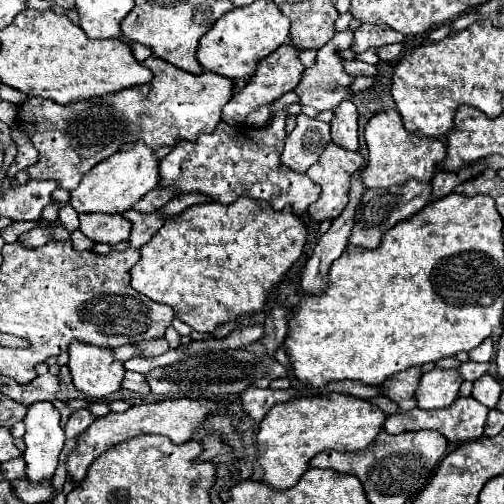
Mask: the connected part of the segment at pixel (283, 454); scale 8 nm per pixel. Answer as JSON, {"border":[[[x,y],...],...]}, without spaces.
{"border":[[[315,395],[299,397],[287,403],[275,403],[257,431],[257,463],[263,469],[259,481],[271,489],[281,491],[293,487],[307,471],[309,461],[327,449],[335,451],[359,451],[373,443],[385,423],[385,413],[365,399],[351,395]]]}

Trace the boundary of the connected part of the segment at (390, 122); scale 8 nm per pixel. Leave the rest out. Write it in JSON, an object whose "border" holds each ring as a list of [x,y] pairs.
{"border":[[[385,109],[377,113],[365,127],[365,141],[369,147],[369,163],[361,171],[361,179],[367,189],[387,189],[391,185],[405,185],[409,179],[419,179],[429,183],[435,175],[437,165],[445,159],[447,149],[443,141],[431,137],[411,135],[395,109]]]}

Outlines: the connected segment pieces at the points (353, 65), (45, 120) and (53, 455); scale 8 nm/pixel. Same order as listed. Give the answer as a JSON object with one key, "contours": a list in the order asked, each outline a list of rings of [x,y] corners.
{"contours":[[[[345,61],[345,69],[347,73],[351,73],[353,77],[359,77],[359,75],[377,75],[377,67],[375,65],[369,65],[369,63],[363,63],[363,61]]],[[[155,55],[143,61],[143,65],[153,71],[153,81],[111,93],[107,97],[93,97],[71,105],[29,97],[17,113],[17,123],[21,121],[21,127],[39,151],[39,161],[33,167],[27,167],[29,177],[55,179],[59,187],[73,191],[85,173],[109,155],[117,153],[125,143],[141,139],[151,149],[159,149],[161,145],[173,147],[173,141],[177,139],[197,141],[201,131],[215,131],[221,121],[223,105],[233,97],[233,79],[211,71],[193,75]]],[[[39,401],[27,407],[23,419],[25,431],[25,453],[27,477],[31,481],[41,481],[53,477],[57,469],[57,459],[65,443],[65,433],[61,427],[61,415],[49,401]]]]}

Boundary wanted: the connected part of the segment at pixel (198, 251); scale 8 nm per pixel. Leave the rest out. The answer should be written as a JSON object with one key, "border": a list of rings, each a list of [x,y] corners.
{"border":[[[241,197],[231,205],[215,201],[191,205],[181,215],[167,219],[153,239],[141,247],[141,259],[131,269],[131,287],[157,303],[169,305],[175,317],[195,331],[213,333],[221,325],[237,323],[245,315],[251,317],[265,311],[269,295],[301,257],[305,235],[305,223],[293,215],[289,207],[275,211],[267,201]]]}

